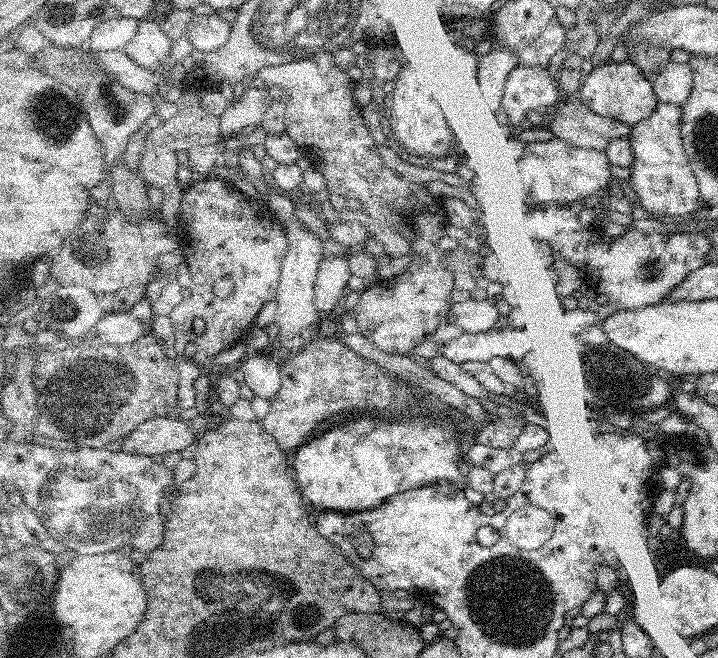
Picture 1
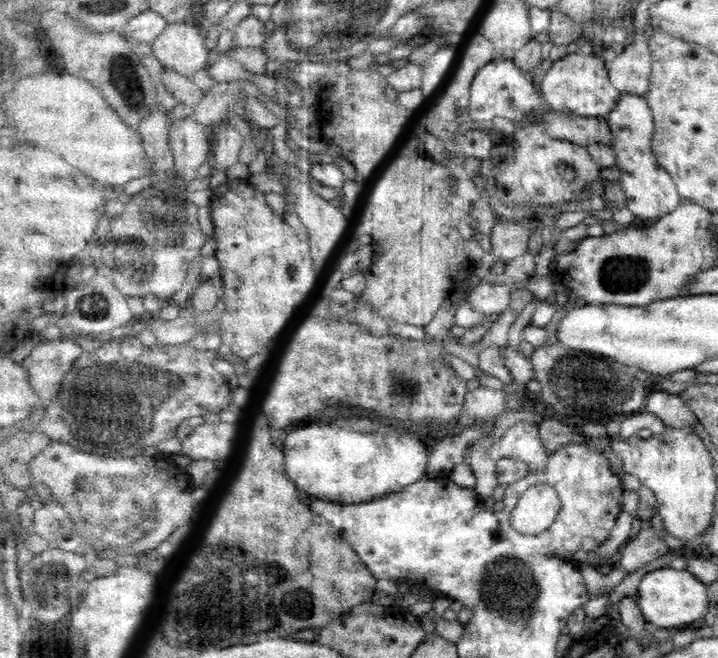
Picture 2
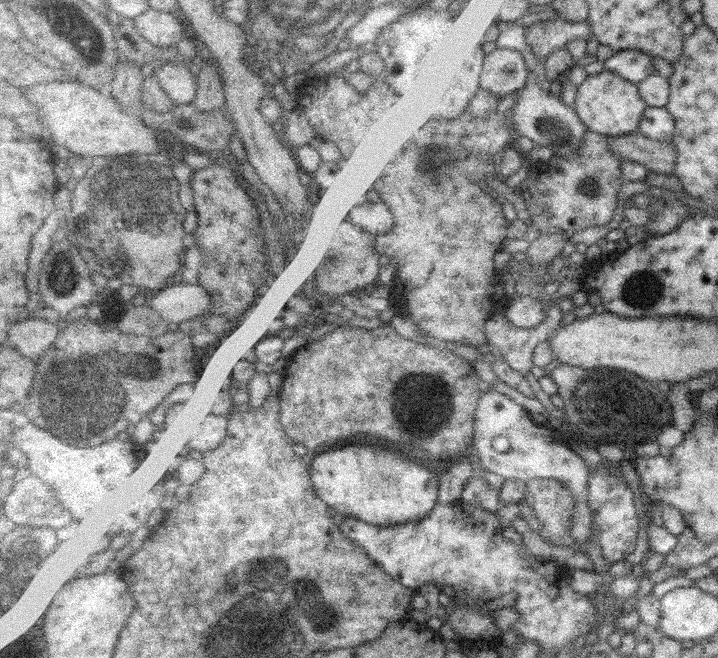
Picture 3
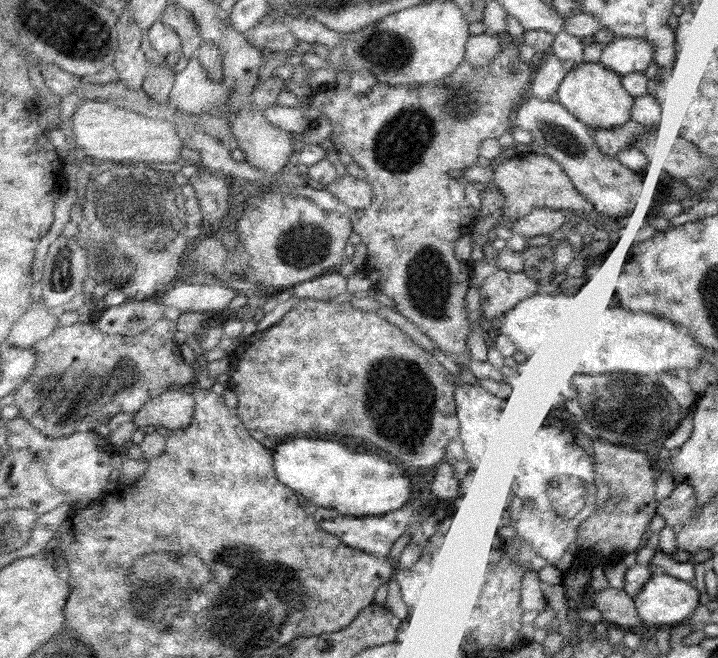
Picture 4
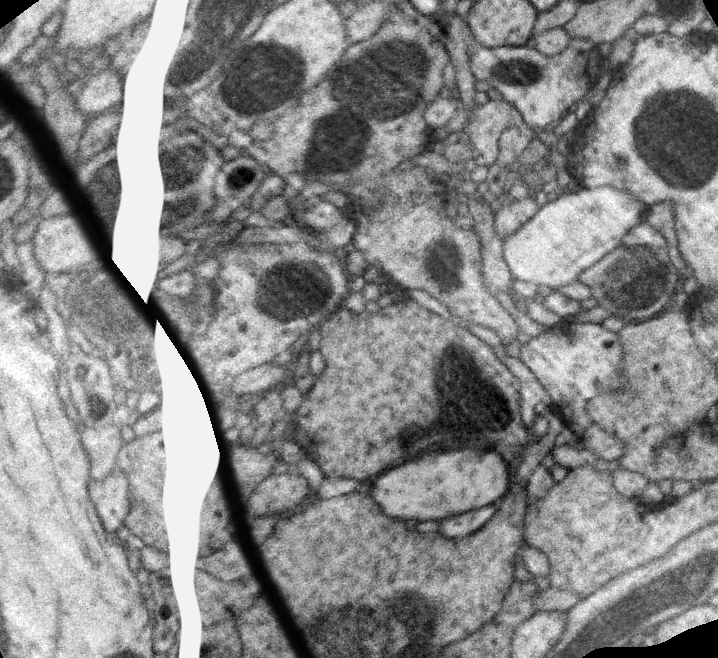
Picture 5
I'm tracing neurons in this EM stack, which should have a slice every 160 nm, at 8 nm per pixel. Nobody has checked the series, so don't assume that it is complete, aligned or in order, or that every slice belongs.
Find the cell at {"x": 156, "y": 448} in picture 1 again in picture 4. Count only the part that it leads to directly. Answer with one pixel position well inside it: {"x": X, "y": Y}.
{"x": 175, "y": 411}

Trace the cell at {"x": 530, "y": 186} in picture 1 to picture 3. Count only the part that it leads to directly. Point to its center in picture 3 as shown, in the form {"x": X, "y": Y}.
{"x": 571, "y": 194}

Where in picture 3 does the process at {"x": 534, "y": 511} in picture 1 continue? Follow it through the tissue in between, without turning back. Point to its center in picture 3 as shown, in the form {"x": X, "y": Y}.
{"x": 538, "y": 452}

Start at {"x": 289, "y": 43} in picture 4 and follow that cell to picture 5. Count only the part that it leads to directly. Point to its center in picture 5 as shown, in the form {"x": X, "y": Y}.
{"x": 98, "y": 137}

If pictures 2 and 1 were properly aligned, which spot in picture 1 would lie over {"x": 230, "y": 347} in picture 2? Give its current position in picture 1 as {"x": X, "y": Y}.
{"x": 190, "y": 342}

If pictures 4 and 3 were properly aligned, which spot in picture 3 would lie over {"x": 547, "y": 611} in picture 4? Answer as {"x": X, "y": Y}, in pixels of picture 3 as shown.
{"x": 551, "y": 619}

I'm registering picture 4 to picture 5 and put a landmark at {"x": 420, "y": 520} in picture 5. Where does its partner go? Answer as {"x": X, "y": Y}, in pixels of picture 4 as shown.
{"x": 308, "y": 506}

